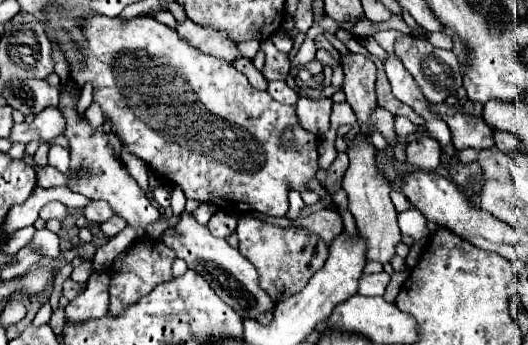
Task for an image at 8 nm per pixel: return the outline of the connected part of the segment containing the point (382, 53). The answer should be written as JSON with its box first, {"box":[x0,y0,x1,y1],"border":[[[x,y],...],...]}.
{"box":[360,37,388,61],"border":[[[362,37],[360,43],[375,57],[385,61],[388,58],[386,51],[374,40],[373,37]]]}

